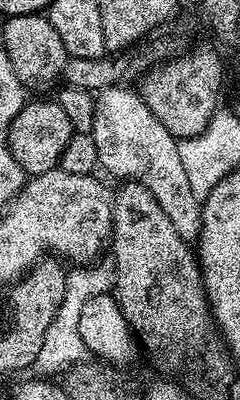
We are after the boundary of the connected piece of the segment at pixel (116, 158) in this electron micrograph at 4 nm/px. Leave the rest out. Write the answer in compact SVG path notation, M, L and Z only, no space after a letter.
M128 86L107 87L96 96L94 105L93 140L99 149L99 167L103 172L118 175L118 180L141 183L155 197L159 209L171 217L179 237L193 241L201 233L201 203L187 185L187 169L179 157L178 139L147 109L140 94Z

